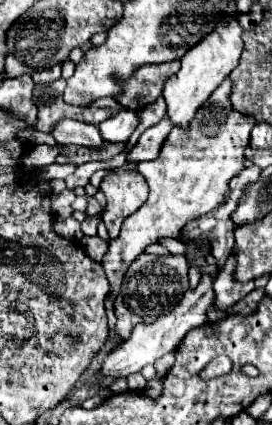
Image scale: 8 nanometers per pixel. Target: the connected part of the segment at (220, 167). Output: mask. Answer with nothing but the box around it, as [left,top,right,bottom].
[102,77,254,329]

